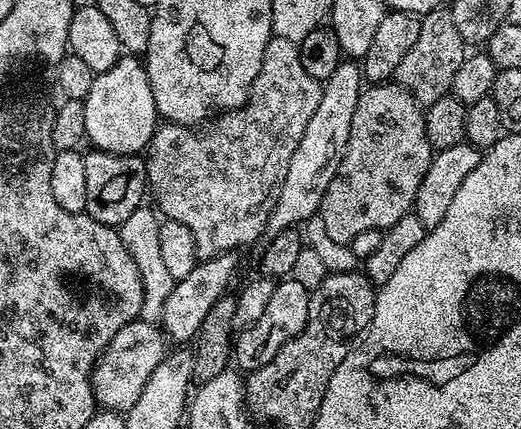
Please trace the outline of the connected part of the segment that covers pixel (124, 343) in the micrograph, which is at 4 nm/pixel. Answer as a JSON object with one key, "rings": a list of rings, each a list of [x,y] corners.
{"rings":[[[137,320],[118,328],[92,369],[92,391],[97,407],[117,412],[134,408],[134,404],[138,404],[138,396],[142,396],[142,388],[146,388],[146,380],[150,380],[150,372],[162,364],[169,350],[166,335],[159,325]]]}

